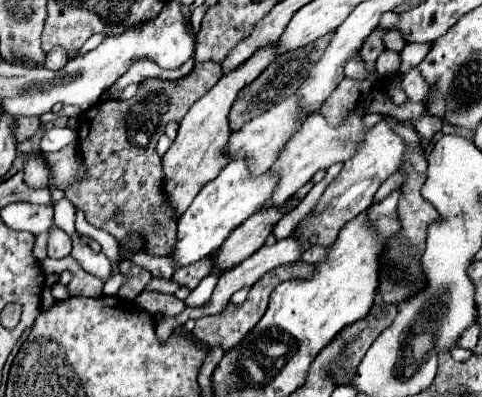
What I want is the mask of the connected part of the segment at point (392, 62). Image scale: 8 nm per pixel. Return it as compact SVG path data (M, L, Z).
M384 49L382 55L376 59L376 69L378 69L378 75L382 75L382 77L388 77L398 67L400 67L400 55L396 51Z

